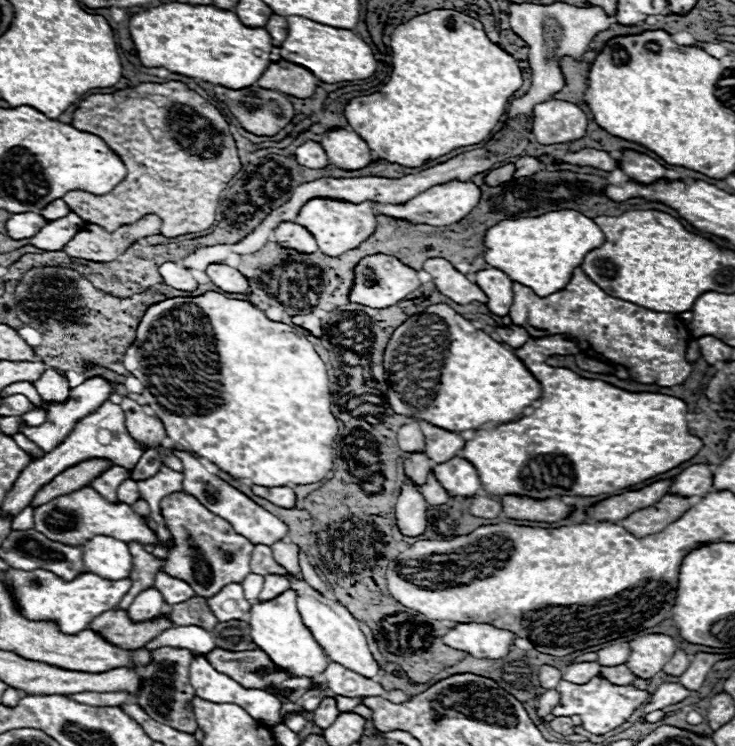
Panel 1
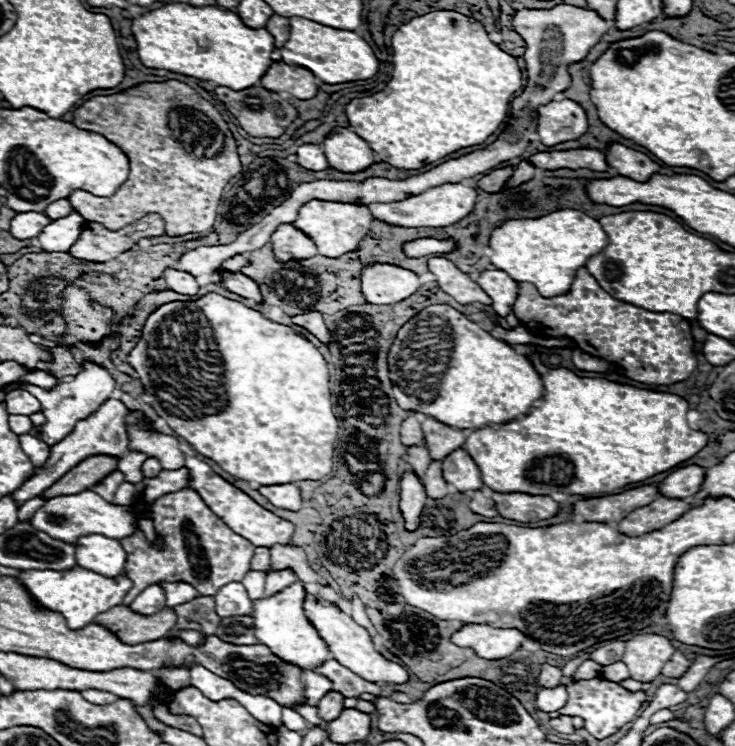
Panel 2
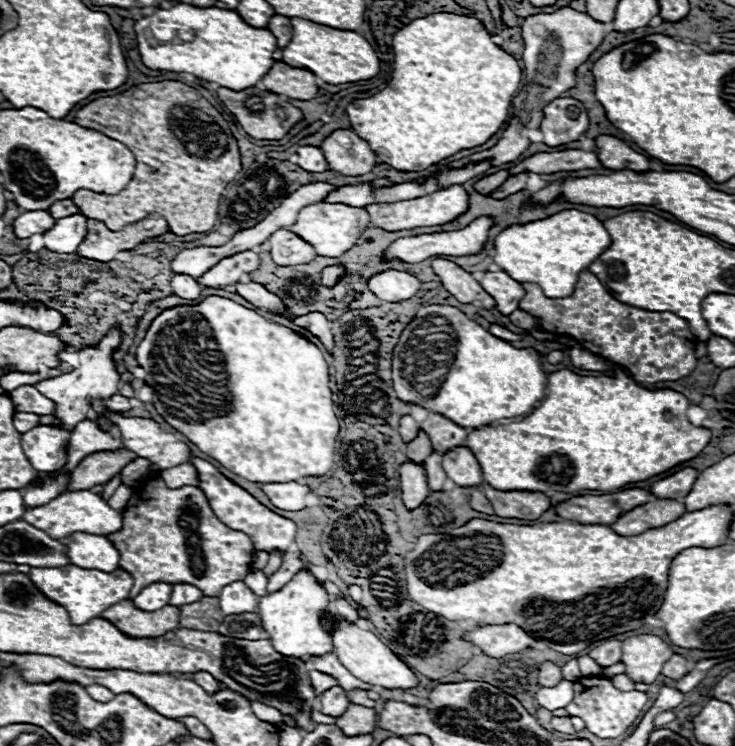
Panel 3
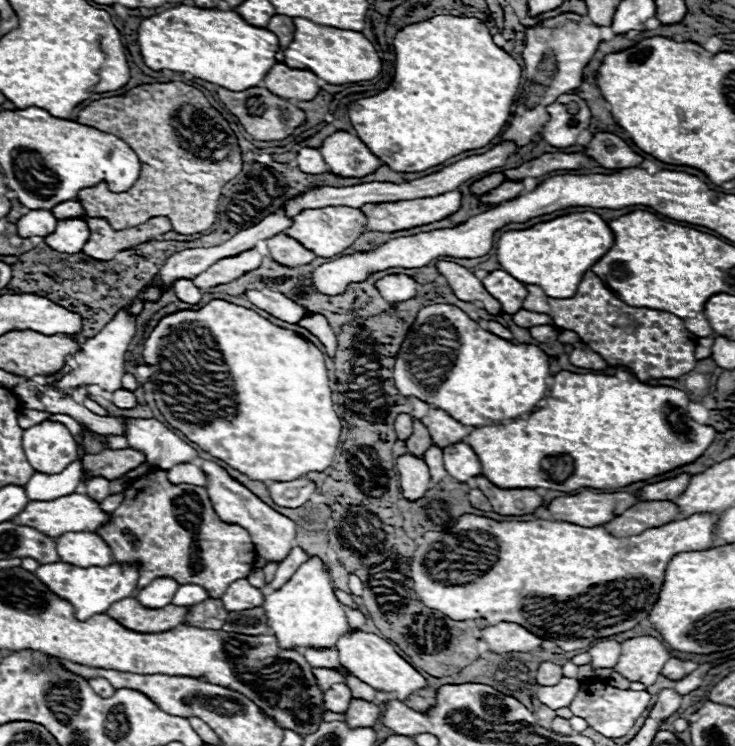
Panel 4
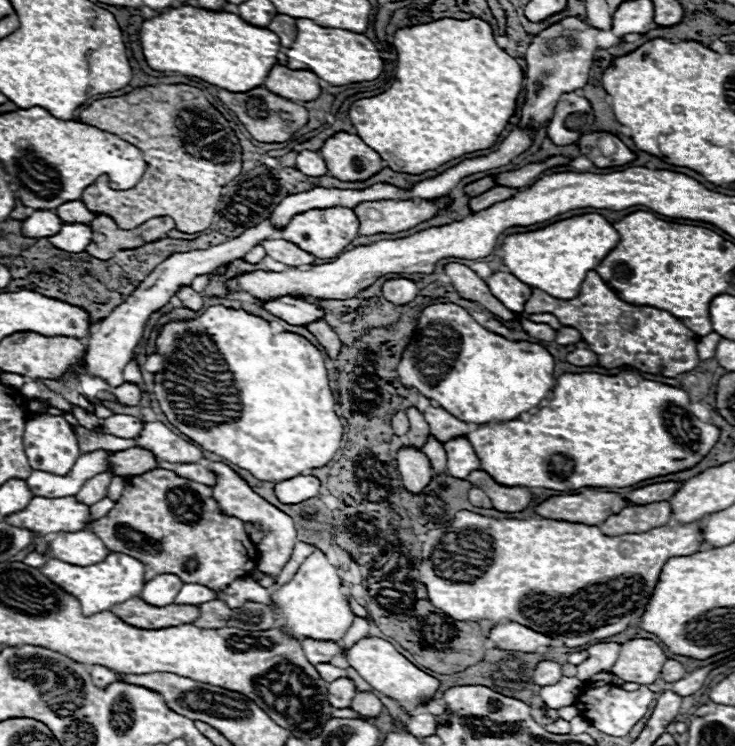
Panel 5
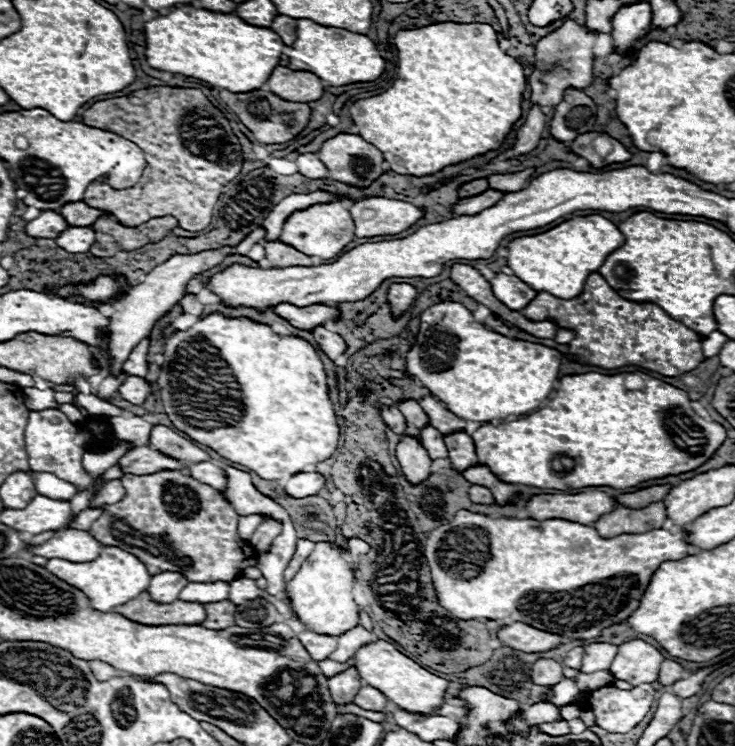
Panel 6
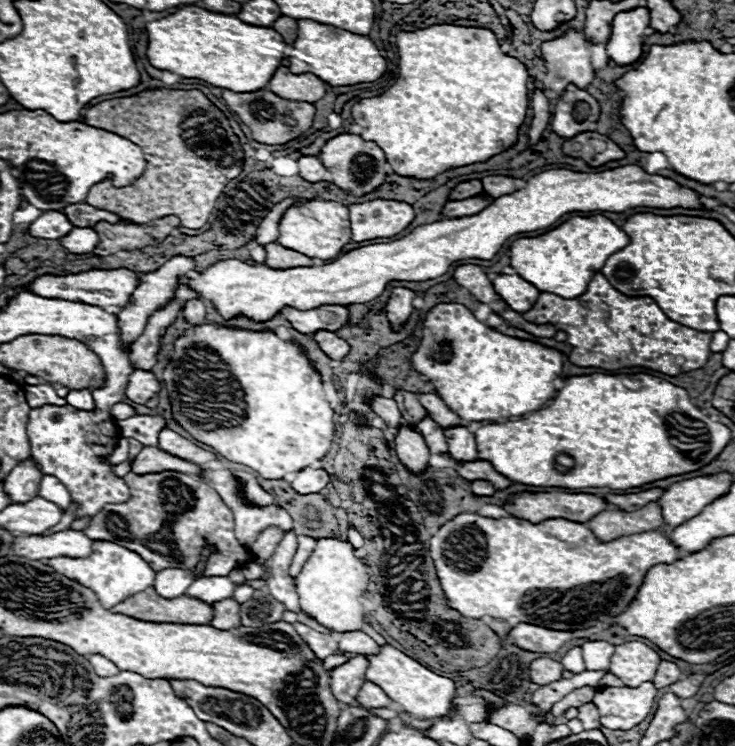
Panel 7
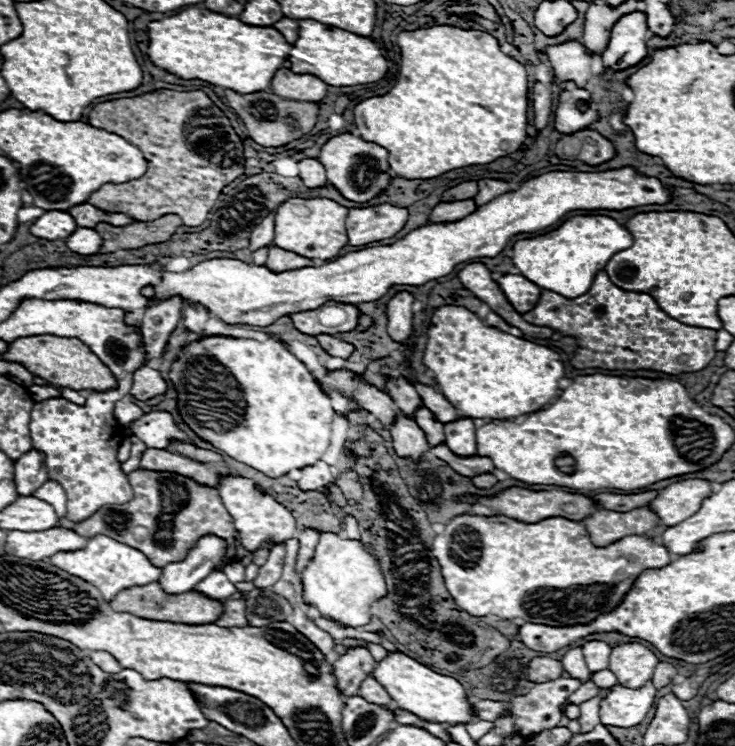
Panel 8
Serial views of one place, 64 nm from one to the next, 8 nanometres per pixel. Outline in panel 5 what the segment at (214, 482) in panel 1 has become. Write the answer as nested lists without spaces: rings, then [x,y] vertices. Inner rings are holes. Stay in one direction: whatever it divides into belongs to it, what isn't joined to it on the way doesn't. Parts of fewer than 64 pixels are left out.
[[[210,462],[208,468],[216,474],[216,484],[212,486],[212,494],[214,494],[212,498],[218,502],[220,512],[226,516],[234,516],[246,524],[252,524],[254,528],[262,526],[262,530],[266,532],[266,536],[258,542],[258,570],[264,574],[272,574],[276,578],[282,566],[286,564],[286,560],[290,558],[292,548],[296,544],[296,528],[292,518],[280,512],[270,502],[266,502],[262,496],[258,496],[230,466],[222,462]]]

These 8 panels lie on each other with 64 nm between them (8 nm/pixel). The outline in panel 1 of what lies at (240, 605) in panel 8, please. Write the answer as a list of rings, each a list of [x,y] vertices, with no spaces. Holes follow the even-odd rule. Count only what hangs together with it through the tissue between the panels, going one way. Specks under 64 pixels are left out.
[[[194,596],[194,598],[190,598],[182,604],[174,604],[172,612],[170,612],[170,618],[176,626],[196,624],[196,626],[202,626],[206,630],[214,630],[214,626],[218,624],[218,620],[210,612],[206,600],[200,598],[200,596]]]

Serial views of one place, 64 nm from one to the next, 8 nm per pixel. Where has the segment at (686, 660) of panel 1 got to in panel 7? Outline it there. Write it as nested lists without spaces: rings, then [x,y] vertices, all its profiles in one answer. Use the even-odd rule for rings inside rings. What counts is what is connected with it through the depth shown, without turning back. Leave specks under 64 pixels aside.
[[[662,660],[660,666],[658,666],[658,672],[654,676],[654,686],[656,688],[662,688],[662,686],[670,686],[674,684],[678,678],[680,678],[680,668],[674,664],[674,662],[668,662],[668,660]]]

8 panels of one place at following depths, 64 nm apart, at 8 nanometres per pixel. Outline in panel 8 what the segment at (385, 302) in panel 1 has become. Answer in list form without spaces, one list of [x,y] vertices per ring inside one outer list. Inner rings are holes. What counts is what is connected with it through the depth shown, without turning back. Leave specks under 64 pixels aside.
[[[398,292],[388,302],[388,334],[404,344],[412,338],[412,304],[414,296],[410,292]]]

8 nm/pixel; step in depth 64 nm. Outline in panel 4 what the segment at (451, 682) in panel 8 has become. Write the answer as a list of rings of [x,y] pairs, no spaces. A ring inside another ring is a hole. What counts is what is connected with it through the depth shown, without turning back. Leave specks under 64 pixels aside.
[[[348,632],[346,636],[342,636],[336,642],[336,650],[338,650],[342,666],[348,672],[352,672],[356,678],[360,678],[362,682],[366,682],[368,686],[372,686],[376,690],[396,692],[398,700],[406,700],[406,696],[410,696],[416,690],[426,686],[426,680],[422,678],[422,674],[418,670],[414,670],[400,654],[396,654],[394,646],[388,640],[384,640],[372,632]]]

